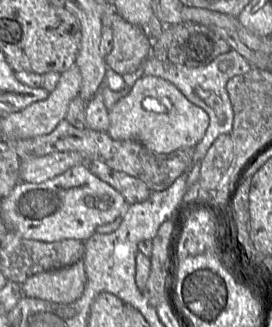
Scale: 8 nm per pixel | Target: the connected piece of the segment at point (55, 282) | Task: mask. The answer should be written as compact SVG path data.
M83 260L73 265L38 273L20 285L22 296L68 304L78 300L87 281Z

